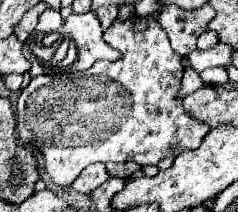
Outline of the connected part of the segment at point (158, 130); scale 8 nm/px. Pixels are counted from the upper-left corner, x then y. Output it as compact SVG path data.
M115 20L103 36L111 48L121 52L121 58L115 62L95 62L91 66L91 76L107 76L107 80L123 84L123 88L127 88L127 96L131 96L131 112L127 112L123 128L119 128L115 136L99 140L99 144L83 144L83 148L43 148L43 152L39 152L45 162L45 172L59 186L73 184L81 170L93 162L133 160L141 166L157 164L171 152L171 148L177 148L177 152L197 148L209 132L207 124L193 120L177 98L183 76L181 56L171 50L169 38L157 20L151 20L143 32L135 32L131 28L131 20Z

